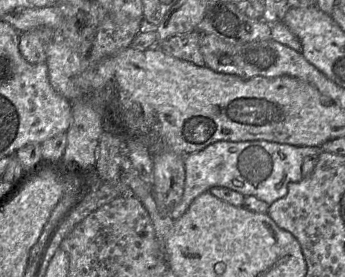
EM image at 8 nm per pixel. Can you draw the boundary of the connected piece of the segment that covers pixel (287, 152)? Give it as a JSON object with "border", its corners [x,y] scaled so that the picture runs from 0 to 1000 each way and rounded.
{"border":[[[771,505],[620,513],[533,567],[533,693],[493,773],[504,794],[519,791],[568,711],[626,671],[672,682],[707,708],[739,708],[783,740],[832,700],[838,661],[864,657],[881,639],[881,570],[919,567],[930,549],[928,527],[852,527]]]}

